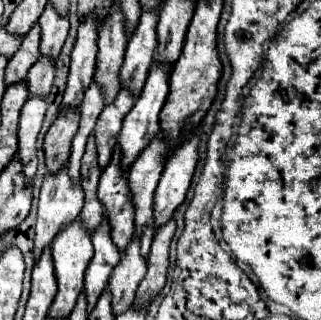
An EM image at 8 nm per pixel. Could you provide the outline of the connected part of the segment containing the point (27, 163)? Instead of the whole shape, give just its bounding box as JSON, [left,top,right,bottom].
[16,98,46,182]

